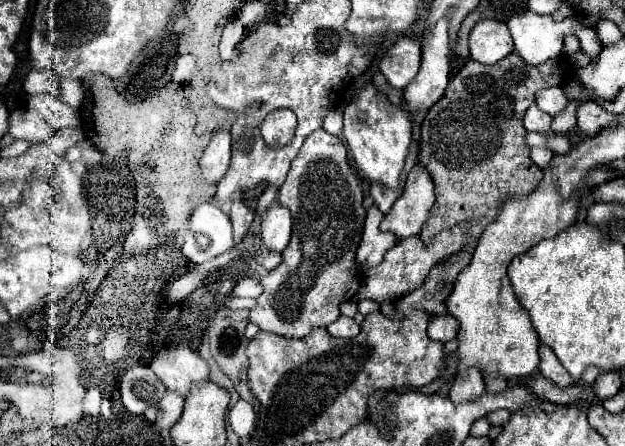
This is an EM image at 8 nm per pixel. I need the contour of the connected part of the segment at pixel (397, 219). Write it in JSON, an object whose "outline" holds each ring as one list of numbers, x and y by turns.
{"outline":[[415,164,407,176,401,198,397,198,393,208,385,214,381,230,393,232,399,240,419,236,433,202,433,180,421,164]]}

